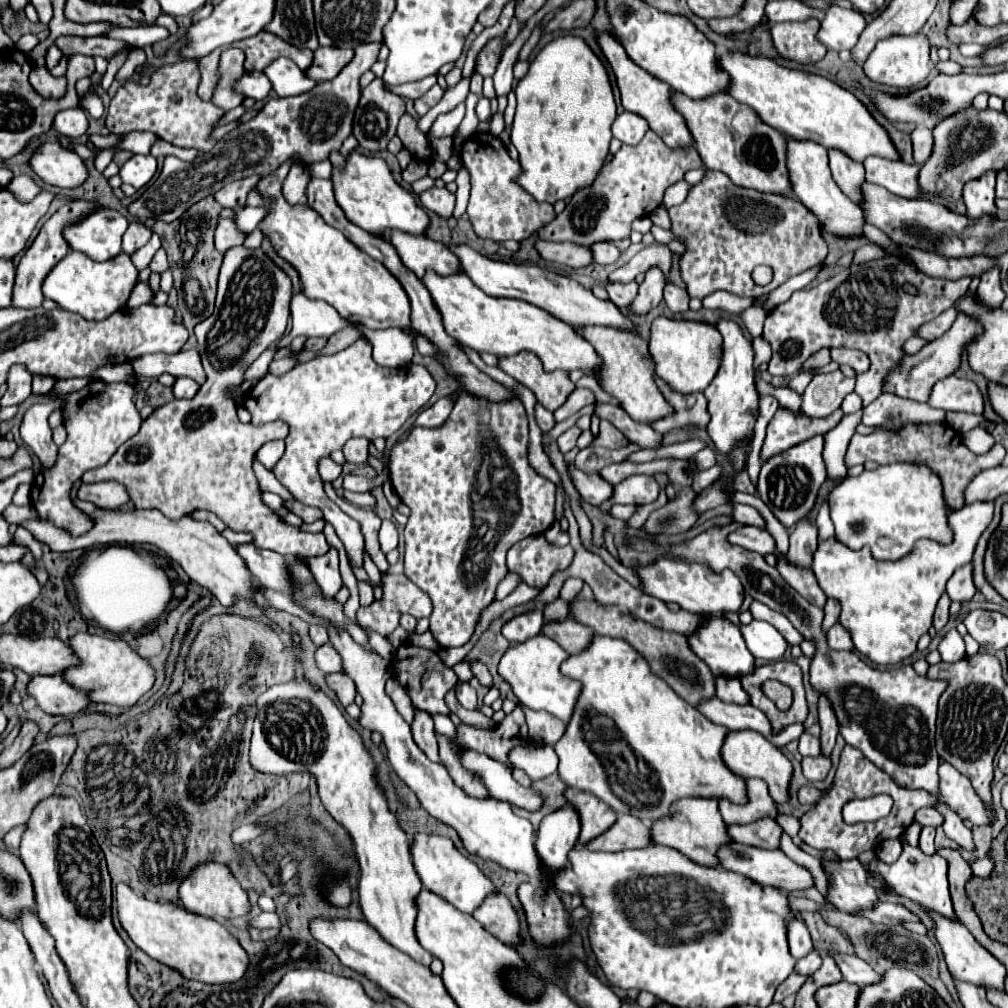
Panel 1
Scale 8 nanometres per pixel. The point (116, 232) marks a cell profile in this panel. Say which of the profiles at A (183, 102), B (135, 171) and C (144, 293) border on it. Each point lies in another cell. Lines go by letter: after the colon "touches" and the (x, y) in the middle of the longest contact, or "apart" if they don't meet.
A: apart
B: apart
C: apart

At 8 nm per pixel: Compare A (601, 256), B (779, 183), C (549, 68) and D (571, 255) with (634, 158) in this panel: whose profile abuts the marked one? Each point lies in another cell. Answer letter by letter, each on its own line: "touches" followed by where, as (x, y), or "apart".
A: touches (605, 240)
B: touches (699, 155)
C: touches (595, 178)
D: touches (565, 241)

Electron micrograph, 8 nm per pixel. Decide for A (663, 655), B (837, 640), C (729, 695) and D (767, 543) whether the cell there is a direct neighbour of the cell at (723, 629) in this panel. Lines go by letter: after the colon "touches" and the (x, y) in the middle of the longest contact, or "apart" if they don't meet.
A: touches (698, 657)
B: apart
C: touches (726, 675)
D: apart

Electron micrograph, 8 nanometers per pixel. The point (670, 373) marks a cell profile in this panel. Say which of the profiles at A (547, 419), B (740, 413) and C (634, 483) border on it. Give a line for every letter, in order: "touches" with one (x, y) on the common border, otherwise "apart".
A: apart
B: touches (719, 356)
C: apart

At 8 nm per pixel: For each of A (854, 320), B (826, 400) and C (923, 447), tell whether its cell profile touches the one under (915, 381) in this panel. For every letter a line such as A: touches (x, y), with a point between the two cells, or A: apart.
A: touches (888, 372)
B: apart
C: apart

